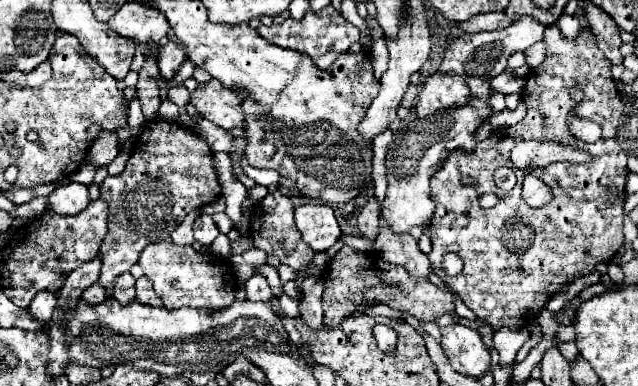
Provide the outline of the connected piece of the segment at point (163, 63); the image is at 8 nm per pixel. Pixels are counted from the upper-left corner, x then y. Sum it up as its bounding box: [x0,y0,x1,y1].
[158,42,186,80]

